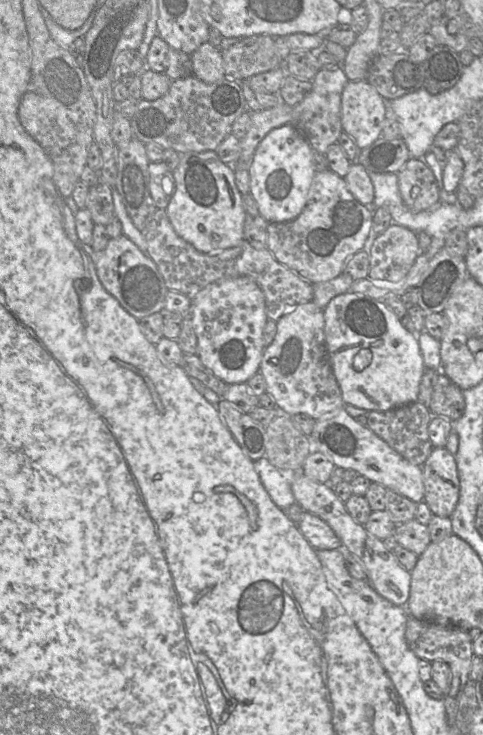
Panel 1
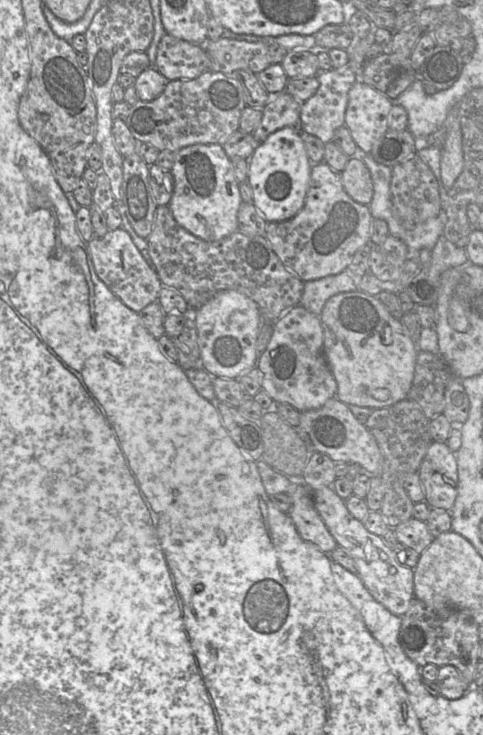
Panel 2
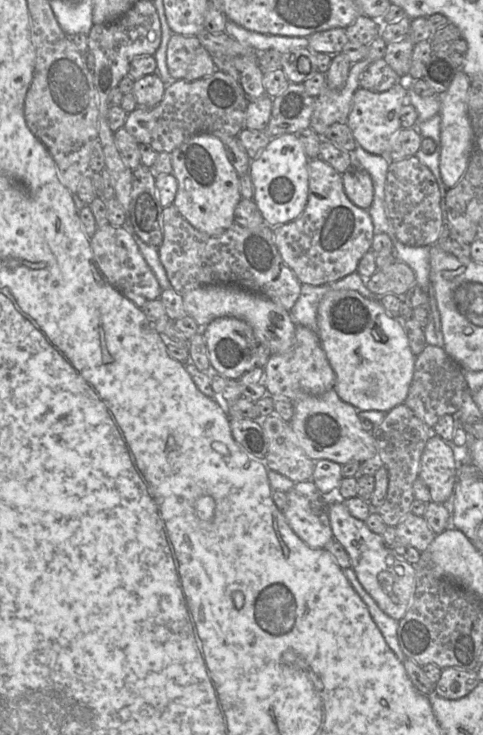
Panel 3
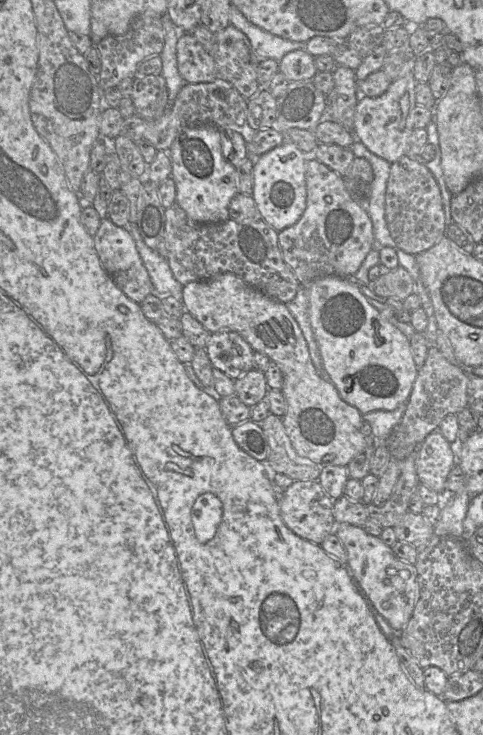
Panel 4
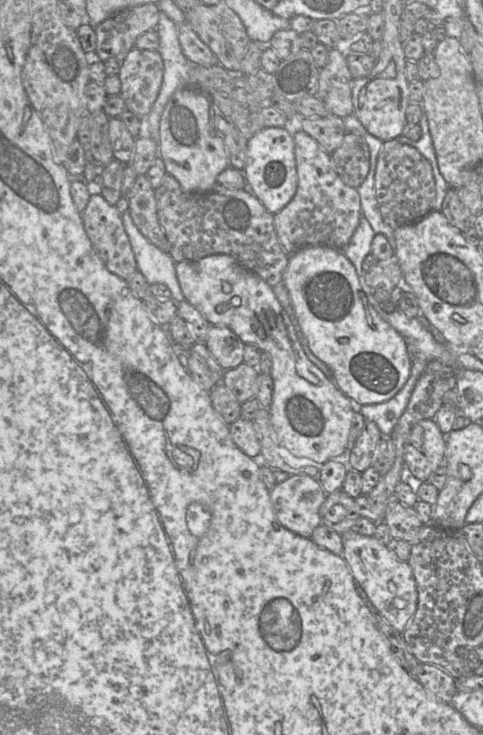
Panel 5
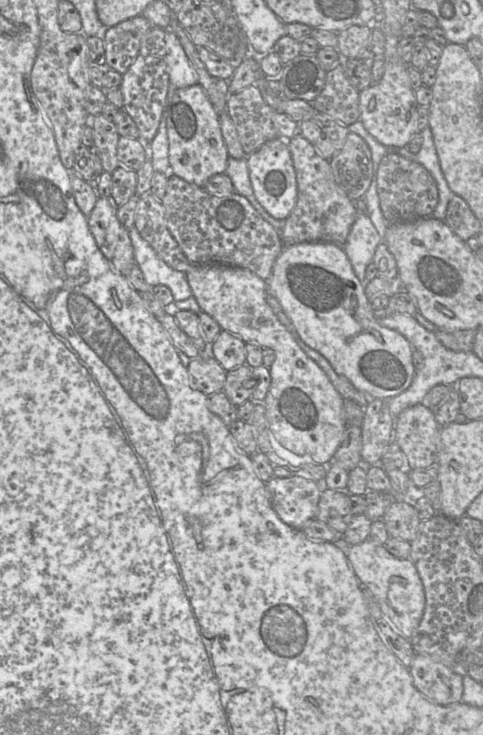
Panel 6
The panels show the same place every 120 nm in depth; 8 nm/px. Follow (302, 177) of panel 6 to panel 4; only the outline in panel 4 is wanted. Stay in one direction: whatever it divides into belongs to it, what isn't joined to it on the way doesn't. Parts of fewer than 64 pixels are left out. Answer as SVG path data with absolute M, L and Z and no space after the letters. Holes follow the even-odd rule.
M316 158L306 162L306 208L293 225L278 232L284 261L302 286L325 277L353 276L373 246L377 246L372 220L346 187L343 176Z

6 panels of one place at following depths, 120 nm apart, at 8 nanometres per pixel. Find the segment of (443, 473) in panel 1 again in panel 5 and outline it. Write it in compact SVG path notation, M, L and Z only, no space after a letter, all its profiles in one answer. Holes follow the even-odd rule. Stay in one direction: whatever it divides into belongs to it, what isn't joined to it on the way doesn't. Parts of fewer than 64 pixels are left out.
M435 419L419 421L410 431L404 446L404 462L409 474L420 482L429 477L445 463L446 435L442 433Z

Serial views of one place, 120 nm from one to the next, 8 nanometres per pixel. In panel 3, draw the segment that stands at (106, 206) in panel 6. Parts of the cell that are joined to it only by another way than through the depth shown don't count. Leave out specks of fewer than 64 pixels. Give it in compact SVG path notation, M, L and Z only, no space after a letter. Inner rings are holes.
M109 224L98 227L90 238L94 260L106 280L137 307L146 302L158 299L162 288L146 263L133 236L122 226L115 227Z

